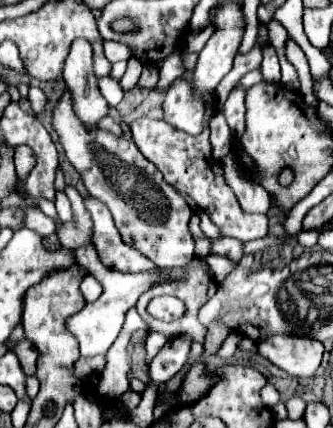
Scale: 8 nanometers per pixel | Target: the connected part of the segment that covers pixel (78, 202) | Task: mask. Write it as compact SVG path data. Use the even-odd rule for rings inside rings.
M66 186L66 194L72 202L74 218L72 218L72 222L60 224L56 234L64 248L76 250L80 246L92 244L92 218L84 206L84 196L74 186Z

